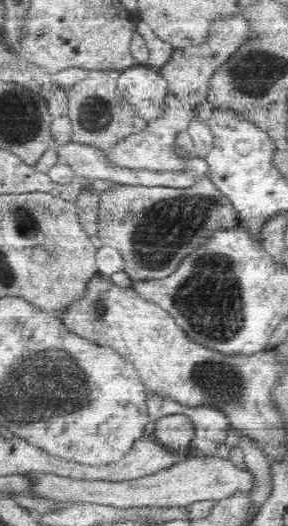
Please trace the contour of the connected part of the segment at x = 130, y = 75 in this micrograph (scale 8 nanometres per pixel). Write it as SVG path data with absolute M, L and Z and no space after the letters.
M135 64L120 71L119 92L135 107L136 113L147 122L161 116L167 96L167 80L156 68Z

